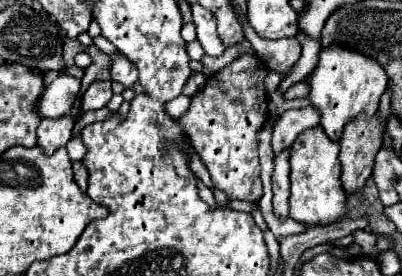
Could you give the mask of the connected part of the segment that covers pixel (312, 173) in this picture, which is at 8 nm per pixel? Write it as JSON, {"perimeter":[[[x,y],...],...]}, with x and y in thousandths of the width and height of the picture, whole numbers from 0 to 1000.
{"perimeter":[[[771,464],[751,478],[736,514],[726,522],[721,558],[721,659],[726,659],[726,703],[721,703],[721,790],[736,804],[751,804],[761,819],[816,819],[831,804],[846,804],[866,775],[866,703],[851,681],[846,659],[846,580],[841,580],[846,529],[841,514],[826,514],[801,471]]]}

